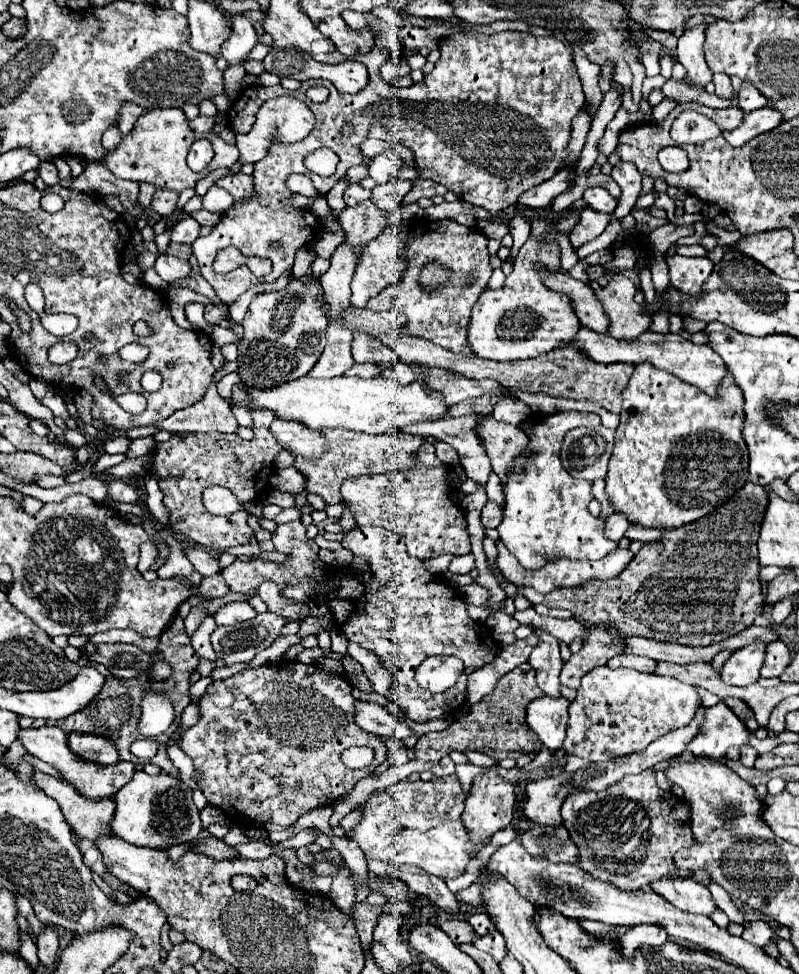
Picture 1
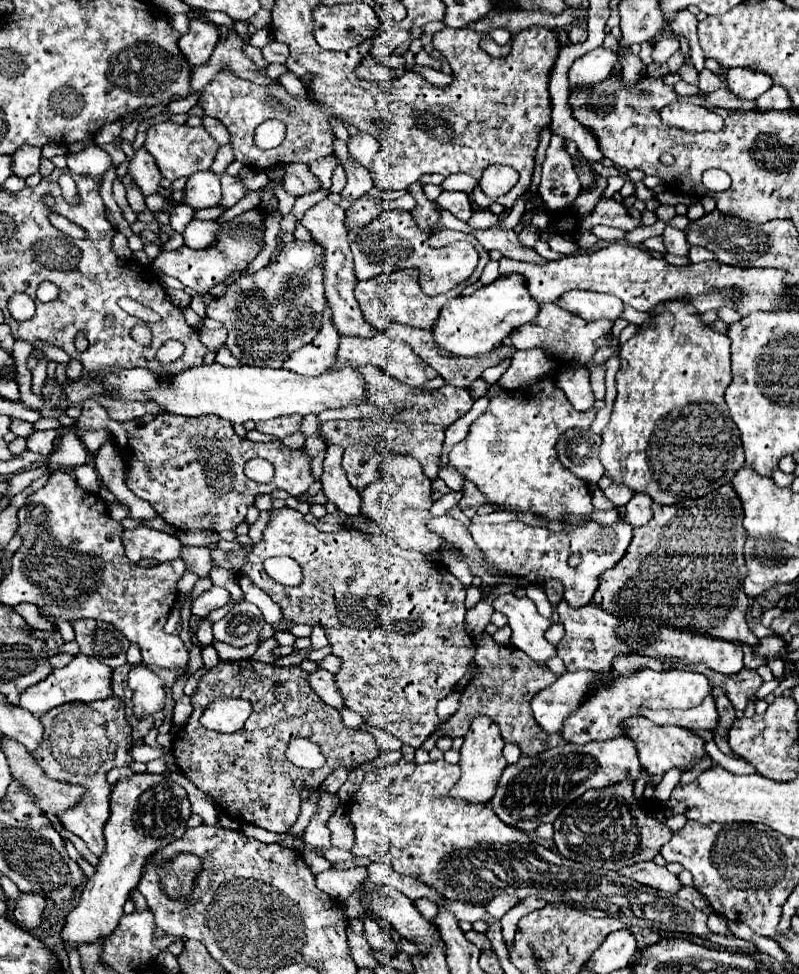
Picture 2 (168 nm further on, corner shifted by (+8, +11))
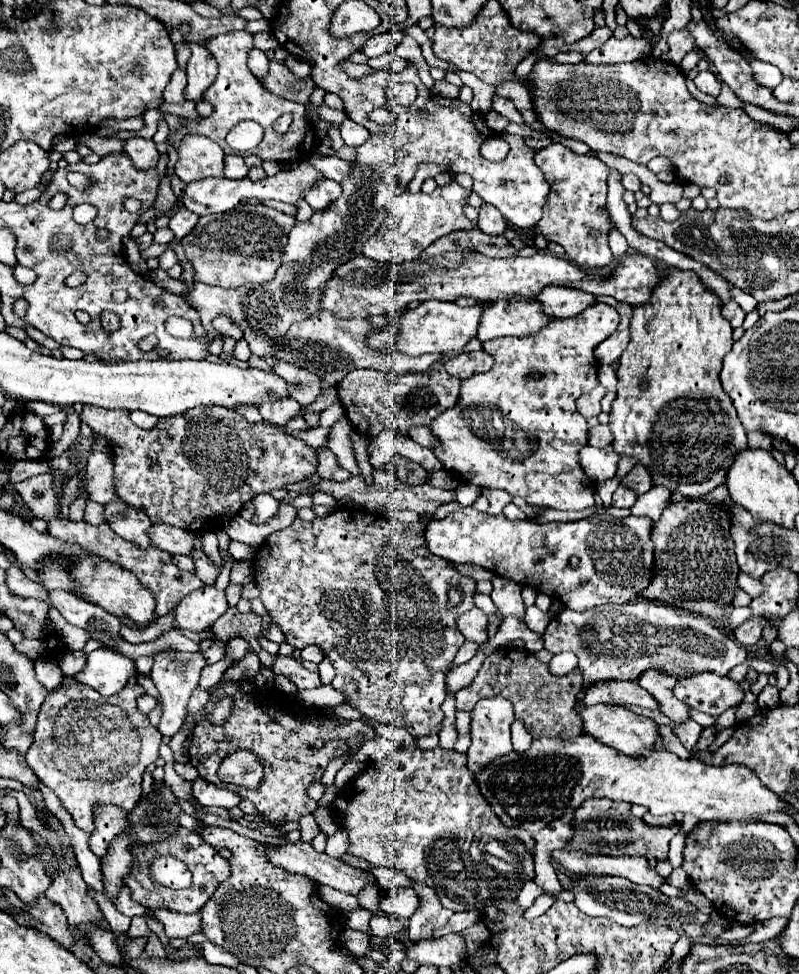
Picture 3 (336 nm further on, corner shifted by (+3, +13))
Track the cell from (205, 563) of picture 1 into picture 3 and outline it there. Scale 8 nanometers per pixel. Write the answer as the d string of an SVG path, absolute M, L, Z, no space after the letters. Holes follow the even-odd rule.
M110 501L110 503L104 503L104 519L126 541L136 543L142 549L150 545L150 537L146 529L152 523L144 511L134 509L122 501Z

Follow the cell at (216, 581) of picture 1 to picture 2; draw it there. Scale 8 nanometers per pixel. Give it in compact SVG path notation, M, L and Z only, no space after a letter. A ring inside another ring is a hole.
M183 547L181 559L187 569L199 577L209 577L211 571L211 549L209 547Z

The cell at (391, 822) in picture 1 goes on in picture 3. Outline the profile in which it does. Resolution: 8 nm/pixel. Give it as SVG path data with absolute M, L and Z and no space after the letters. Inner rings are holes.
M414 745L402 747L390 757L370 763L356 779L340 789L332 805L350 839L348 855L364 859L370 865L400 869L414 881L426 883L436 891L442 907L450 911L482 911L504 899L510 901L526 881L534 879L534 857L522 843L510 843L502 835L504 825L500 825L500 819L492 813L492 807L484 801L474 777L468 773L466 755L456 751L442 747L430 751Z

